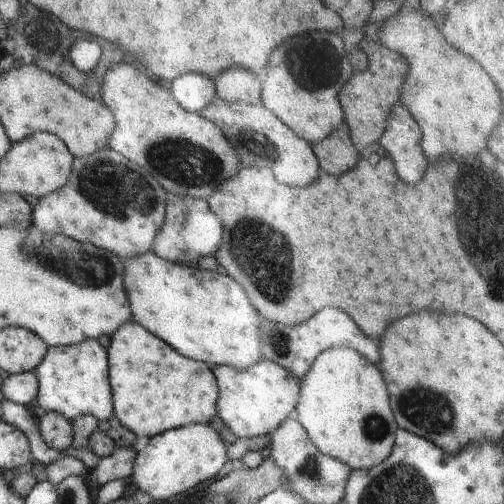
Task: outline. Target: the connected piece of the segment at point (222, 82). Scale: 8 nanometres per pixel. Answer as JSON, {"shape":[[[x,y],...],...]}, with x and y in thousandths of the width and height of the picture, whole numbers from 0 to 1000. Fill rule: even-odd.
{"shape":[[[452,135],[440,147],[425,155],[429,171],[429,190],[456,202],[484,206],[520,206],[520,159],[508,155],[504,143],[480,139],[480,135]],[[496,167],[496,171],[480,171]]]}

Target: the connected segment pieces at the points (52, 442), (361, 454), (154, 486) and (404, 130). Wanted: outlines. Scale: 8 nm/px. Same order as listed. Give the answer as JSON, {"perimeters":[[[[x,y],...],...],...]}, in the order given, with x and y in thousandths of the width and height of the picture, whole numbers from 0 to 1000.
{"perimeters":[[[[91,815],[89,819],[77,843],[81,869],[99,889],[125,897],[145,877],[143,837],[111,817]]],[[[655,690],[623,714],[599,754],[585,817],[623,885],[696,933],[734,933],[750,925],[782,889],[782,857],[790,845],[762,750],[750,726],[706,694]]],[[[377,841],[306,865],[290,889],[274,895],[254,960],[266,972],[296,980],[306,996],[333,994],[379,968],[413,960],[452,915],[452,881],[417,841]]],[[[794,204],[782,206],[752,286],[770,310],[778,310],[794,357],[810,365],[825,365],[837,353],[845,325],[853,325],[837,300],[835,278],[833,250],[806,214]]]]}

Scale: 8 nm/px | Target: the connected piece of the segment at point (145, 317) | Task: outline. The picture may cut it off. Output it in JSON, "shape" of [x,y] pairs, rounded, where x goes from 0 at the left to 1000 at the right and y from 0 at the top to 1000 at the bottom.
{"shape":[[[290,500],[282,508],[250,512],[246,516],[246,571],[254,579],[254,599],[262,611],[262,631],[286,647],[298,663],[313,667],[329,683],[337,683],[349,698],[401,714],[413,722],[452,722],[472,734],[488,734],[492,726],[524,714],[524,698],[516,687],[516,647],[508,615],[500,611],[492,587],[484,583],[480,567],[452,552],[448,544],[429,540],[405,540],[381,528],[341,522],[302,500]]]}

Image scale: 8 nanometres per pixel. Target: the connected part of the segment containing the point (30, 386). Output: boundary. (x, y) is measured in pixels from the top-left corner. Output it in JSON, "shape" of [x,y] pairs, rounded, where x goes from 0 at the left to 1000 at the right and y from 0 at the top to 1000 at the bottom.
{"shape":[[[69,736],[12,746],[4,762],[8,792],[58,808],[63,794],[75,784],[79,766]]]}

